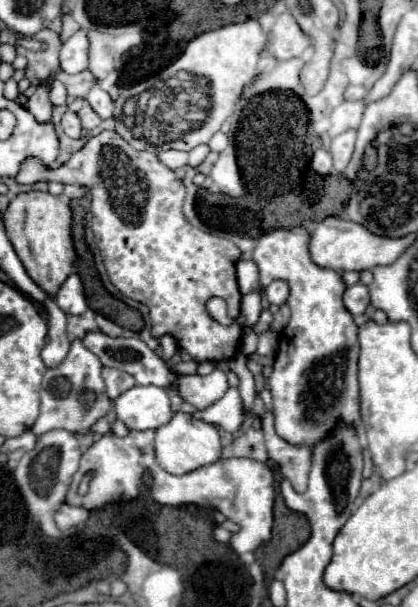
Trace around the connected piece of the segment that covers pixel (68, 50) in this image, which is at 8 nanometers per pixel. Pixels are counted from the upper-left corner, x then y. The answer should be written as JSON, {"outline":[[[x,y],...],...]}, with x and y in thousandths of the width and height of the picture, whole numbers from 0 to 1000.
{"outline":[[[199,48],[179,51],[146,81],[146,114],[156,120],[189,120],[213,107],[213,61]]]}

